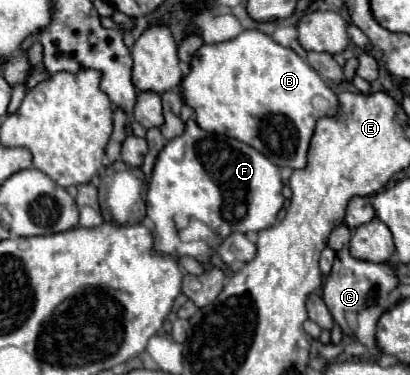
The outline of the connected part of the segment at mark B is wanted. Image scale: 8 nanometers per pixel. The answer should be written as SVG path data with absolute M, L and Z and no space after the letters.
M258 29L242 31L236 39L218 45L204 43L190 61L190 73L182 77L182 97L184 103L194 109L194 119L204 131L244 141L278 167L290 169L302 169L306 165L306 151L316 121L338 111L336 93L320 79L320 75L296 51L282 47Z

